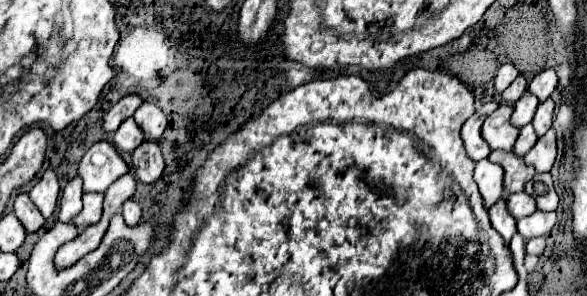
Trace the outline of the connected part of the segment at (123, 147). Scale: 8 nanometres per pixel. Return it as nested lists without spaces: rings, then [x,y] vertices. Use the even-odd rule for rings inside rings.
[[[128,118],[120,124],[120,128],[112,134],[112,144],[118,152],[132,152],[144,140],[142,130],[136,126],[134,118]]]

